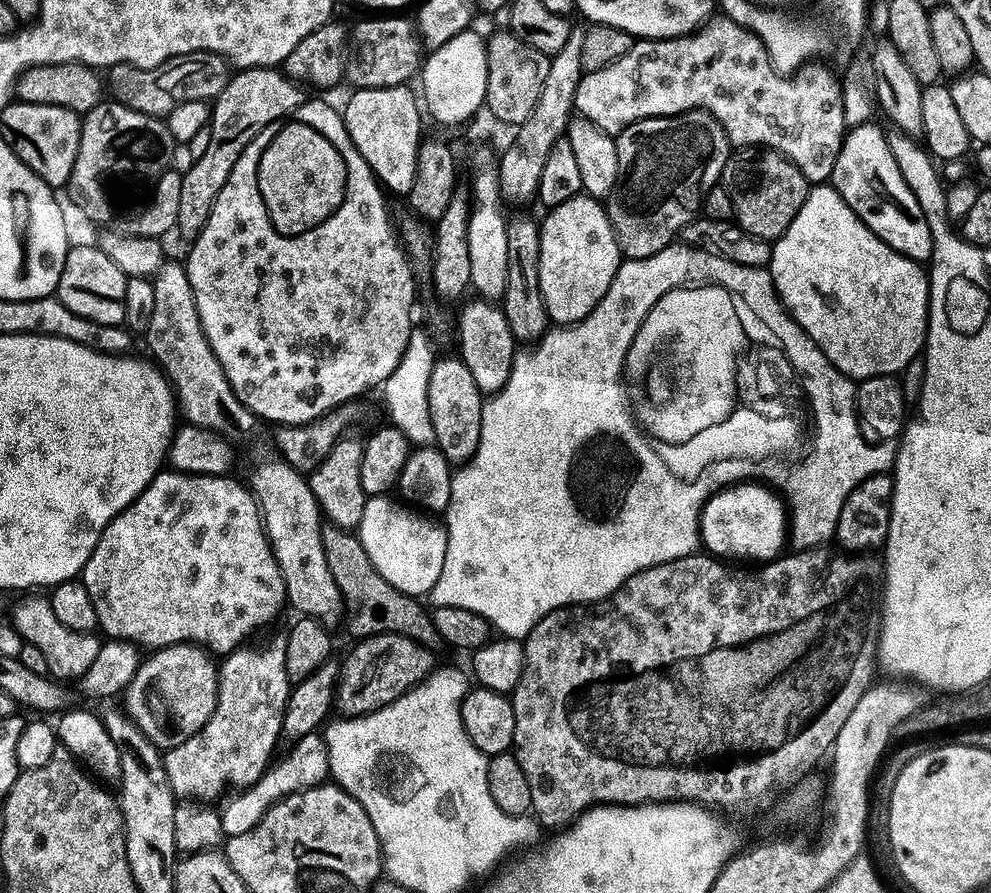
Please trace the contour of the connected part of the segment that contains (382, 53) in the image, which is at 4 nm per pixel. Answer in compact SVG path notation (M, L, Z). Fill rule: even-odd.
M388 14L385 20L364 20L357 28L350 32L350 40L354 45L354 55L346 64L346 80L352 83L356 90L369 88L370 90L382 90L383 88L402 88L411 85L412 78L421 73L424 61L424 47L417 33L417 27L410 19L403 20L403 15Z

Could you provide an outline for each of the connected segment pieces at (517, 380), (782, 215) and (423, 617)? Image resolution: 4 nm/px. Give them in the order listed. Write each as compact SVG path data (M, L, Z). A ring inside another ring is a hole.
M677 242L672 247L662 250L662 254L654 254L654 258L624 260L621 263L618 270L620 279L614 292L620 292L622 300L626 300L628 314L626 314L626 318L616 318L616 320L620 320L620 322L614 322L616 326L610 326L610 322L608 322L612 318L608 314L608 310L610 310L608 302L612 302L612 300L602 298L602 302L606 302L604 316L600 312L598 316L593 316L592 320L588 320L588 323L583 327L579 324L553 327L535 347L531 350L521 351L517 355L513 372L510 374L506 386L501 392L495 393L484 405L482 438L475 456L452 477L452 501L446 513L446 519L448 519L448 524L446 523L448 533L446 566L442 566L442 578L438 578L438 586L434 586L434 590L430 594L430 600L433 600L433 605L436 608L454 606L458 610L470 610L474 614L486 618L501 637L523 641L536 629L542 618L546 618L559 608L599 604L601 600L607 600L638 573L650 570L654 566L662 566L666 562L674 562L687 556L697 555L702 548L700 514L705 505L717 493L723 492L725 488L750 481L778 482L784 487L783 495L788 497L793 494L799 480L804 478L804 496L796 496L792 500L790 528L800 528L800 532L812 532L821 542L827 542L828 539L831 541L836 535L838 518L842 518L842 506L846 506L846 498L850 498L850 494L854 490L858 490L858 486L862 482L866 482L866 478L883 476L895 469L898 451L895 443L869 442L864 439L864 432L860 429L860 420L857 416L857 385L847 376L842 375L838 369L832 372L835 368L832 364L822 364L823 361L818 360L816 350L812 352L816 344L810 337L807 336L804 339L804 344L808 344L809 348L800 350L800 335L804 332L800 329L799 324L795 324L792 328L780 326L780 330L786 330L786 336L784 336L784 333L778 332L774 328L774 320L771 317L766 317L766 308L754 310L754 306L748 305L746 300L742 300L742 304L736 306L736 296L730 296L730 300L734 304L736 322L738 322L736 356L734 356L734 366L732 366L732 372L734 372L732 404L724 418L720 418L718 422L714 422L710 426L696 428L691 432L693 436L696 436L696 440L716 440L716 444L712 444L712 448L700 448L700 452L692 452L692 448L684 448L686 435L678 434L678 442L676 442L676 434L664 432L663 435L652 421L635 420L630 409L620 408L624 404L620 395L626 392L626 382L618 382L618 380L626 380L626 372L618 372L618 366L614 362L604 364L606 344L608 342L612 344L618 336L620 344L624 344L626 350L626 342L630 342L630 338L639 336L640 329L645 327L650 320L649 305L654 304L657 297L660 297L660 276L664 276L664 288L668 288L668 280L676 280L676 284L679 284L679 280L688 280L688 276L692 276L692 264L696 264L696 256L692 256L692 247L689 252L680 252L683 246L683 243ZM744 332L748 332L748 336L752 336L752 340L756 340L756 344L760 344L760 340L764 340L764 360L768 360L768 364L764 364L764 372L760 372L760 368L756 368L756 356L748 356L748 352L752 352L752 348L748 348L748 344L744 344L744 340L748 340L748 336L744 336Z
M748 150L731 163L728 196L737 224L751 236L775 242L784 236L801 212L812 186L792 160L778 152Z
M328 526L324 531L326 562L334 576L341 598L344 600L343 615L346 617L347 635L354 638L357 632L372 632L378 635L402 635L418 642L436 646L441 643L440 631L434 626L432 612L424 609L419 599L402 594L370 562L370 554L362 546L359 535L344 532L335 526Z

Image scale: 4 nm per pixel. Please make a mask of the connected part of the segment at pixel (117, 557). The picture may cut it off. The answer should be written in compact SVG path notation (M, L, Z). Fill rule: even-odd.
M175 470L161 471L160 475L153 480L152 485L144 491L143 496L139 496L104 531L104 536L98 542L90 562L84 567L82 583L87 586L88 592L92 595L92 600L96 604L96 612L100 616L100 628L105 637L114 640L126 640L137 646L143 646L145 649L148 647L148 650L172 648L175 644L194 644L211 650L217 657L226 658L245 642L251 641L248 639L259 628L264 628L271 620L279 618L280 611L283 608L285 610L288 599L282 570L279 568L279 562L268 543L264 517L261 515L255 497L243 483L240 485L238 481L232 479L228 476L189 476L187 472Z

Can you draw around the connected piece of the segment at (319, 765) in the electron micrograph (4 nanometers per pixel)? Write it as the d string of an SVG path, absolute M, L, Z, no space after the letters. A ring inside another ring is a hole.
M315 734L303 737L295 741L291 747L292 753L289 756L282 757L283 755L281 755L253 788L243 789L239 794L233 795L236 797L225 806L224 810L222 809L225 837L231 838L254 830L254 826L258 826L258 822L262 822L264 815L275 804L282 802L287 796L316 788L329 779L328 747L324 744L323 735Z

